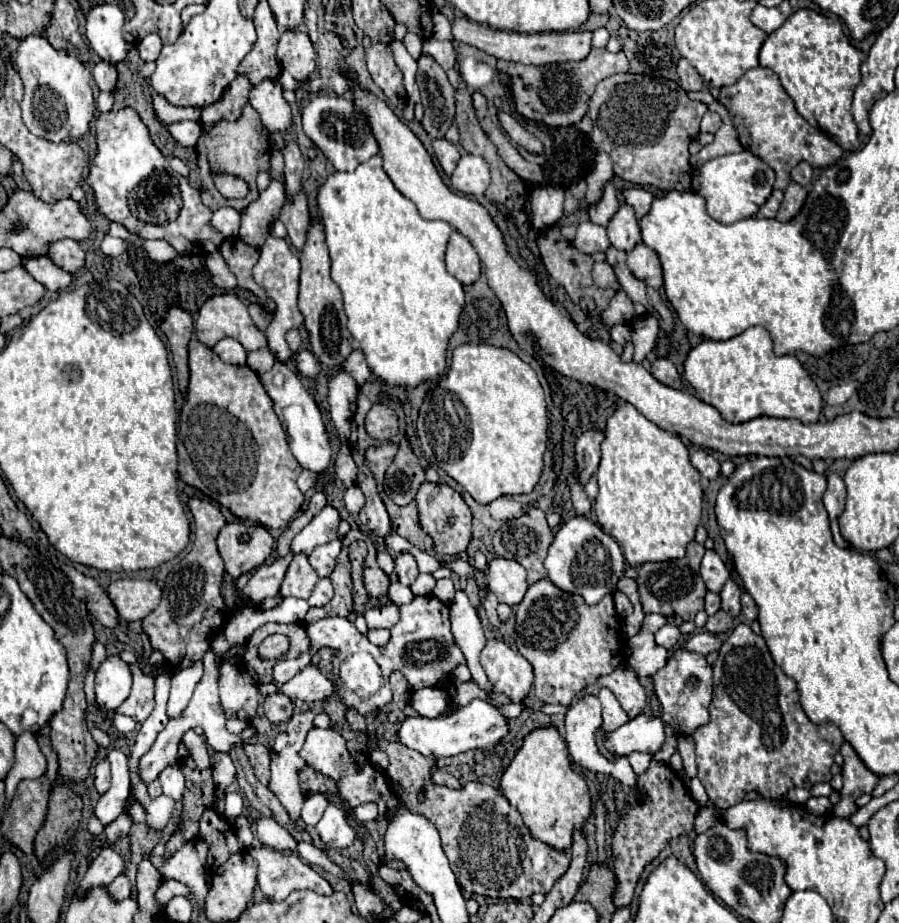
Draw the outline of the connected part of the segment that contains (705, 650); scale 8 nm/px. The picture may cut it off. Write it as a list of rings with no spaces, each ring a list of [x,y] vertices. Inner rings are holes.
[[[699,632],[699,634],[693,634],[693,636],[687,640],[685,648],[687,648],[687,650],[693,650],[693,652],[699,652],[699,654],[709,654],[709,652],[719,650],[721,644],[723,644],[723,642],[721,642],[717,636],[709,634],[709,632]]]

